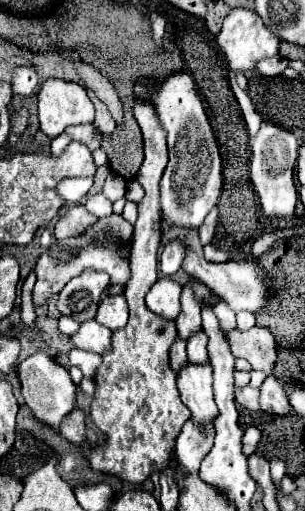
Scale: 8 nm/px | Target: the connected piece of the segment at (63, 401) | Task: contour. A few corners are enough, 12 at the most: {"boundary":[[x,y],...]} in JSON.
{"boundary":[[45,352],[19,364],[21,392],[55,432],[77,408],[77,386]]}

